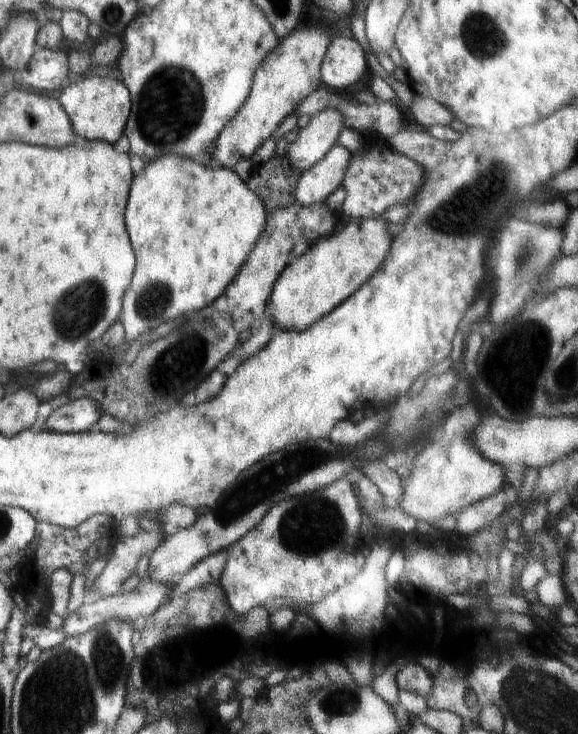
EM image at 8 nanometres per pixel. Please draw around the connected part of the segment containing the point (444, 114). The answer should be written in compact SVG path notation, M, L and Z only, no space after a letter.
M413 94L408 107L415 125L422 129L428 129L430 126L450 125L454 116L448 108L438 104L436 100L418 94Z

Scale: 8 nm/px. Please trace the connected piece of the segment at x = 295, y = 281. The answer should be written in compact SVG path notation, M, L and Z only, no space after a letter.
M381 217L351 219L343 230L318 239L305 254L291 258L274 284L266 306L272 312L274 328L302 332L368 282L380 270L391 248L393 236L386 224Z

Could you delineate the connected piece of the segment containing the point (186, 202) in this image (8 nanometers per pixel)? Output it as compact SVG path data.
M167 154L166 156L158 156L156 160L147 162L144 166L144 170L134 175L134 180L130 184L130 196L128 196L128 202L126 202L126 214L125 224L128 236L135 254L135 269L131 278L130 286L126 289L123 296L122 308L119 314L120 322L122 322L125 330L125 341L132 342L136 340L140 334L146 334L148 330L164 324L166 320L172 320L176 318L178 314L184 314L184 312L196 312L202 310L206 306L210 306L219 296L224 294L226 287L236 278L238 271L242 268L244 262L248 258L252 247L258 242L258 238L264 234L264 226L266 226L266 211L264 204L258 194L252 192L250 188L246 186L246 183L238 177L235 169L228 170L228 168L222 168L220 165L205 166L200 163L194 162L189 158L183 156L174 156L174 154Z

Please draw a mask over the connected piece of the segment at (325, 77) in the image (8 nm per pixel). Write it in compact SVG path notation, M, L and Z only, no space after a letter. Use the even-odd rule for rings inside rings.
M332 38L321 62L321 82L332 90L344 90L368 72L369 65L360 43L354 38Z

